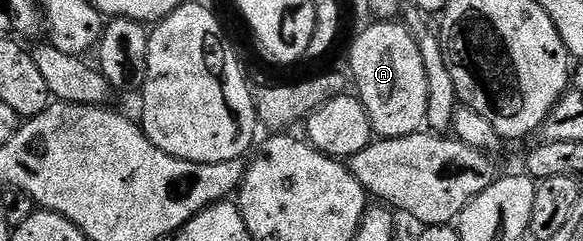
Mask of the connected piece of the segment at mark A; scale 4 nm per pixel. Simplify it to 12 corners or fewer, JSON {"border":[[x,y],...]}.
{"border":[[381,19],[348,76],[378,138],[425,125],[427,71],[404,24]]}

